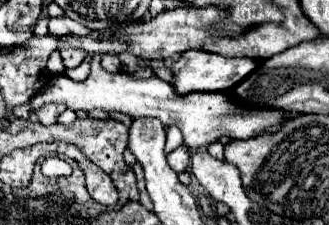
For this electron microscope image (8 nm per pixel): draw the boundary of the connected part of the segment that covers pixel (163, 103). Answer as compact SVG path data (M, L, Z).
M96 55L90 61L90 74L86 81L76 83L64 75L56 75L50 79L50 83L32 97L32 109L46 103L64 103L72 111L90 111L90 109L104 109L104 111L122 111L130 117L156 117L166 127L176 125L182 135L184 143L190 149L198 149L204 145L210 145L226 133L230 139L250 139L258 137L262 133L276 133L276 129L282 129L284 121L290 119L290 113L282 113L280 109L238 109L234 101L230 101L230 95L224 92L190 93L190 95L176 95L172 85L158 79L134 79L126 73L106 73L101 67L103 55Z

